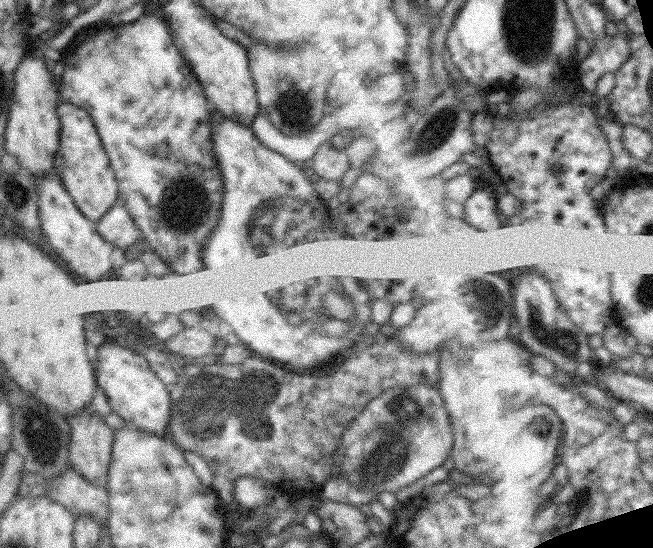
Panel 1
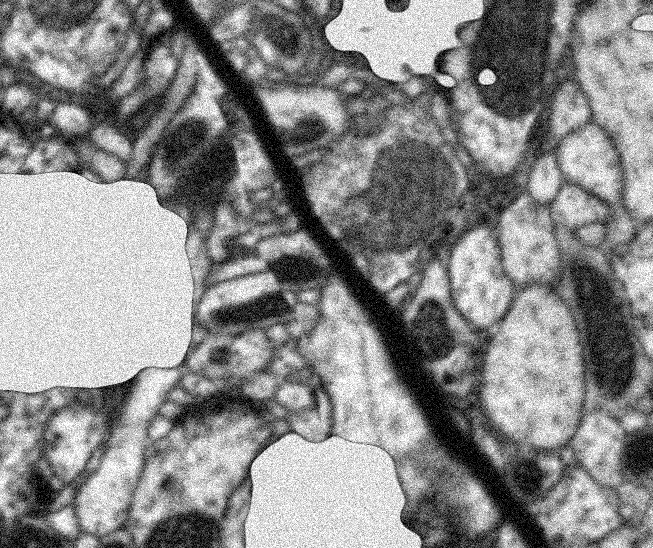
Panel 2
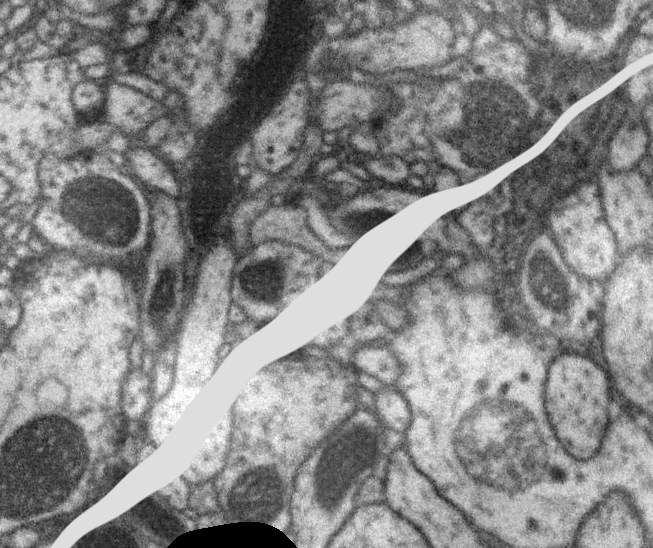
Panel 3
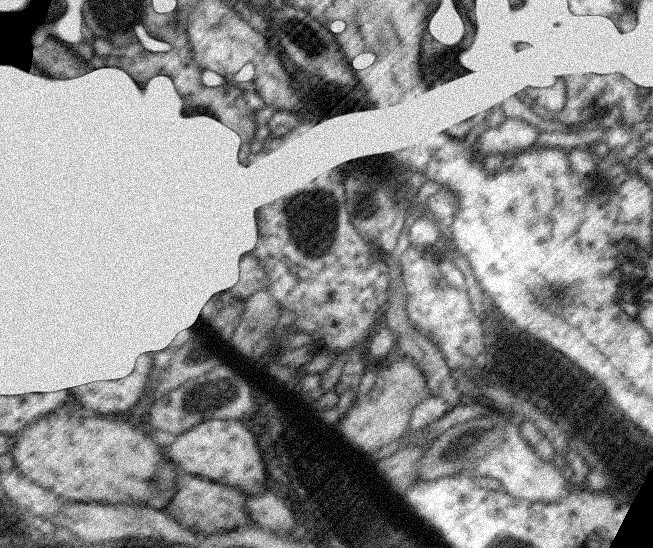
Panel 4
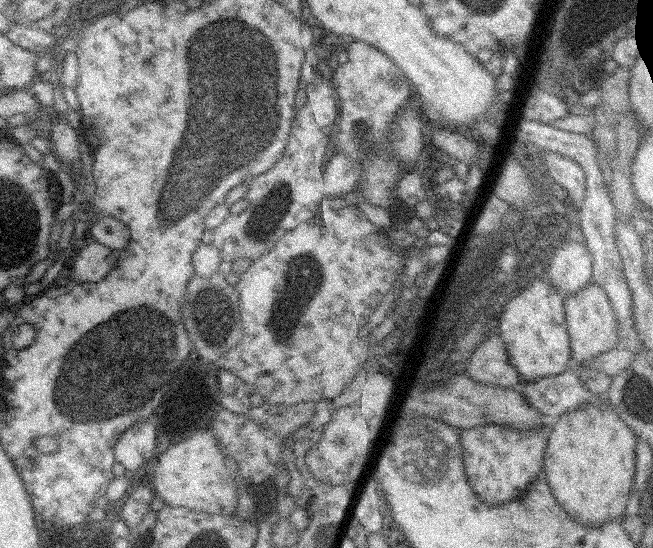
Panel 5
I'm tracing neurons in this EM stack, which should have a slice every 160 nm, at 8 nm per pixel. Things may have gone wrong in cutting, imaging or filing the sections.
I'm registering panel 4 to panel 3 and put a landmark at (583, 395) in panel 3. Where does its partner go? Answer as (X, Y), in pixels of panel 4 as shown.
(120, 384)

